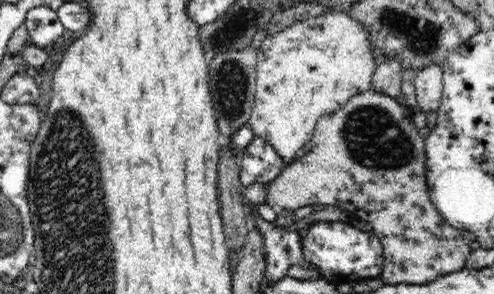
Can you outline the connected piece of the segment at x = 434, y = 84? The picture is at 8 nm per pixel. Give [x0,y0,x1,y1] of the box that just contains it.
[414,65,443,115]

